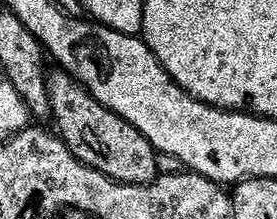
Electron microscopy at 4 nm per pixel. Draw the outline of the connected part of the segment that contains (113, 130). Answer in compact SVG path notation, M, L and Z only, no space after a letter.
M52 73L47 80L47 91L51 101L51 118L59 121L57 133L78 162L85 163L115 182L134 186L144 186L159 177L161 158L149 144L149 140L145 140L145 136L141 136L141 132L133 128L133 124L121 120L121 116L105 108L105 104L98 102L71 75Z

